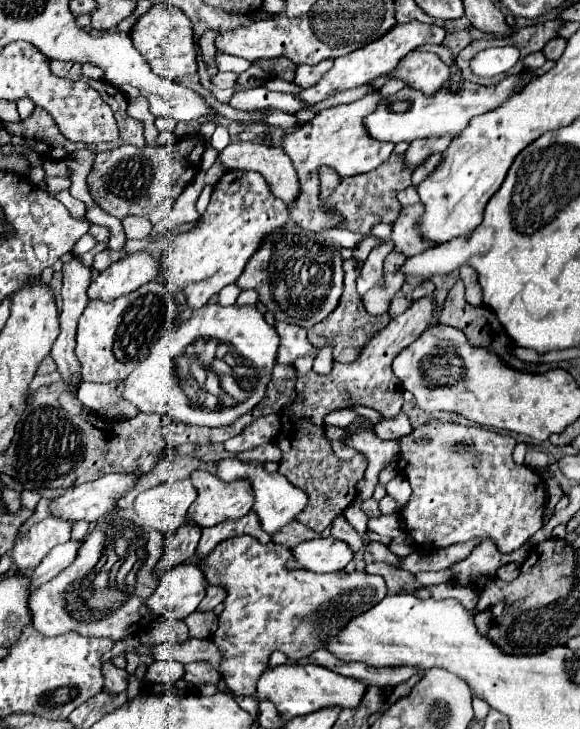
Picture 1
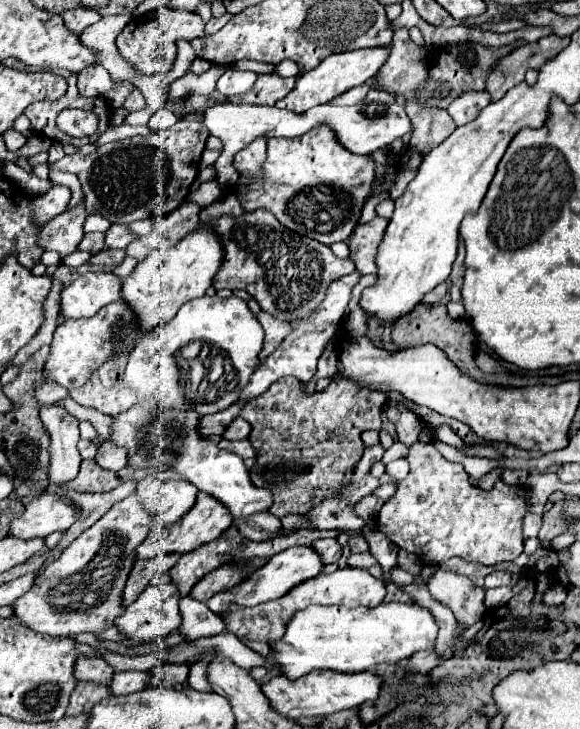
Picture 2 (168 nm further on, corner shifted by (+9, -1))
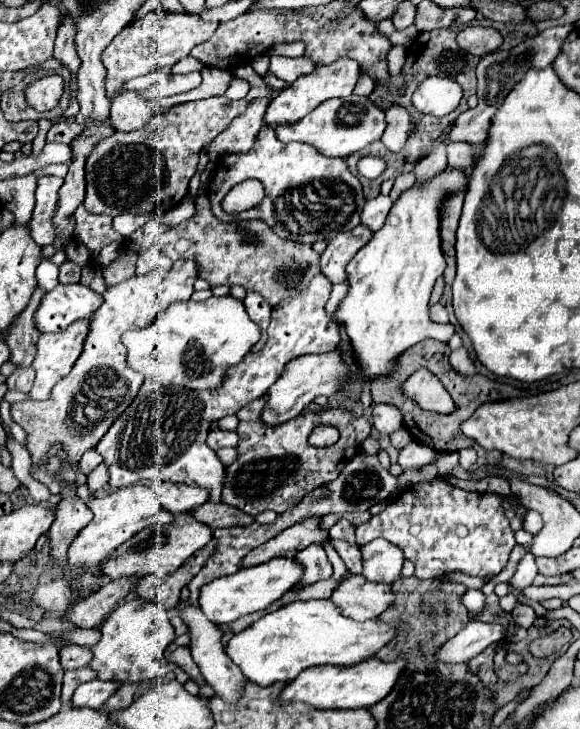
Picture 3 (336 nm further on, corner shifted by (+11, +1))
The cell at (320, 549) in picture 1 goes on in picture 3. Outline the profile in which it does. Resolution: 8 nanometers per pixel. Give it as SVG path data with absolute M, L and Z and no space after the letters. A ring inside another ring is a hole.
M270 559L262 565L254 565L248 569L240 569L234 575L220 577L216 581L210 581L210 585L204 585L200 591L200 609L202 613L216 625L220 623L232 623L248 613L264 611L268 605L278 601L286 591L290 591L304 575L304 567L296 559Z

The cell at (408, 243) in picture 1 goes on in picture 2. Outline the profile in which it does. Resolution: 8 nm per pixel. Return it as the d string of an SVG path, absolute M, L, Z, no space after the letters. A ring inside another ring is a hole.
M374 217L372 221L358 225L354 229L354 233L350 235L350 241L348 241L350 255L348 255L348 259L354 263L354 267L360 275L376 273L374 255L378 251L382 237L384 237L386 225L388 225L388 219Z

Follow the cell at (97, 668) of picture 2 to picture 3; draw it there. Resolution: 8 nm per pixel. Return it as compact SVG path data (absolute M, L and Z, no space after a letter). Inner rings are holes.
M68 645L60 649L60 663L64 669L80 669L88 667L92 661L92 651L80 645Z

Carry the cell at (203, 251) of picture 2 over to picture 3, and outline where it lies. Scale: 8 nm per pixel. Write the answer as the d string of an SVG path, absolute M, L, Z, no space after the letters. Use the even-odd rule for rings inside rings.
M180 259L174 261L172 269L166 275L158 271L150 271L148 275L132 275L126 281L112 285L104 291L104 303L90 319L90 333L84 343L84 353L72 367L70 375L56 383L52 395L46 401L22 401L12 405L12 419L18 425L22 425L24 431L28 433L26 449L32 453L32 463L38 463L48 453L52 443L62 443L70 455L70 461L78 461L86 449L94 447L100 441L100 437L110 429L110 425L120 417L120 413L124 413L124 409L134 401L142 385L142 377L126 367L126 347L122 343L122 335L130 329L148 327L158 317L158 313L166 311L174 301L190 299L190 295L194 293L196 279L198 279L198 263Z

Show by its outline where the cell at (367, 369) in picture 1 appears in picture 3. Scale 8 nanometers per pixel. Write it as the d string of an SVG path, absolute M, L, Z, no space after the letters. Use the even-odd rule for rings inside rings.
M262 395L236 413L240 419L236 429L240 435L238 461L228 465L228 477L224 485L224 503L238 507L252 517L268 509L284 513L298 505L298 501L316 487L334 481L342 467L360 451L360 443L370 435L372 429L366 417L356 417L352 411L342 407L324 409L320 413L302 411L298 417L286 423L266 425L262 421L262 409L266 407L266 401L268 397ZM316 425L336 427L340 431L340 439L328 447L312 447L308 437Z

